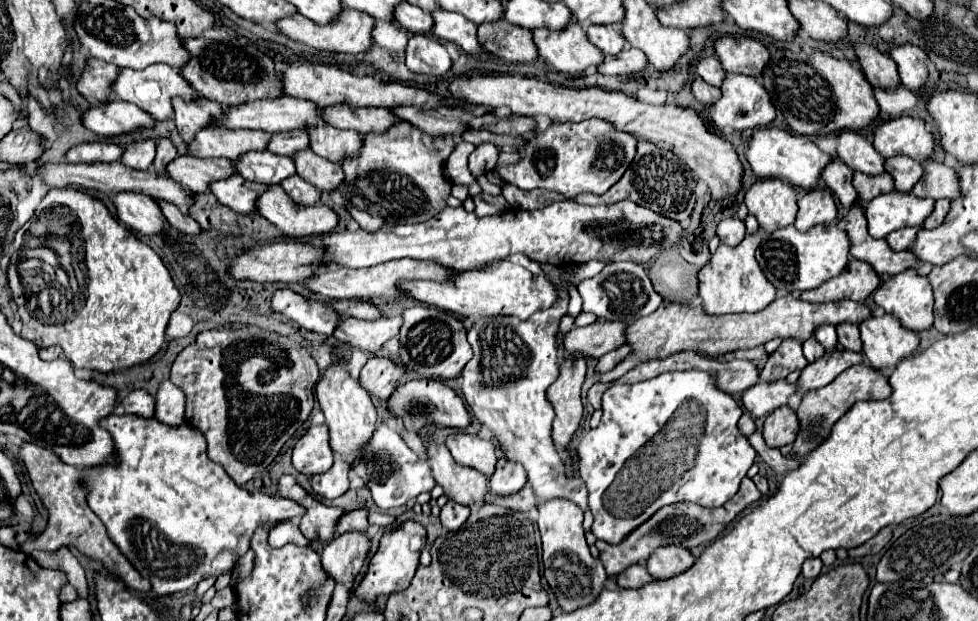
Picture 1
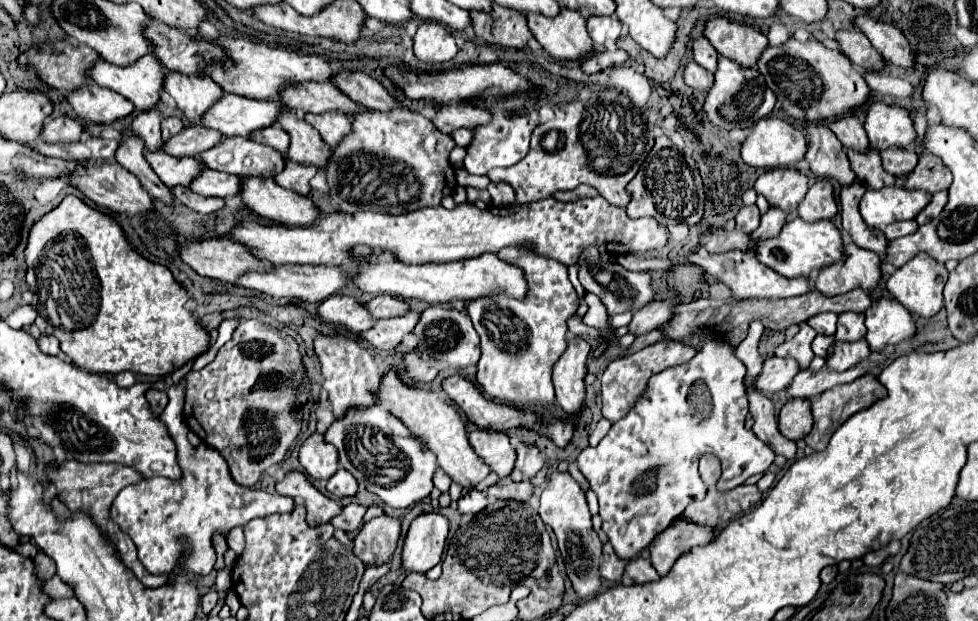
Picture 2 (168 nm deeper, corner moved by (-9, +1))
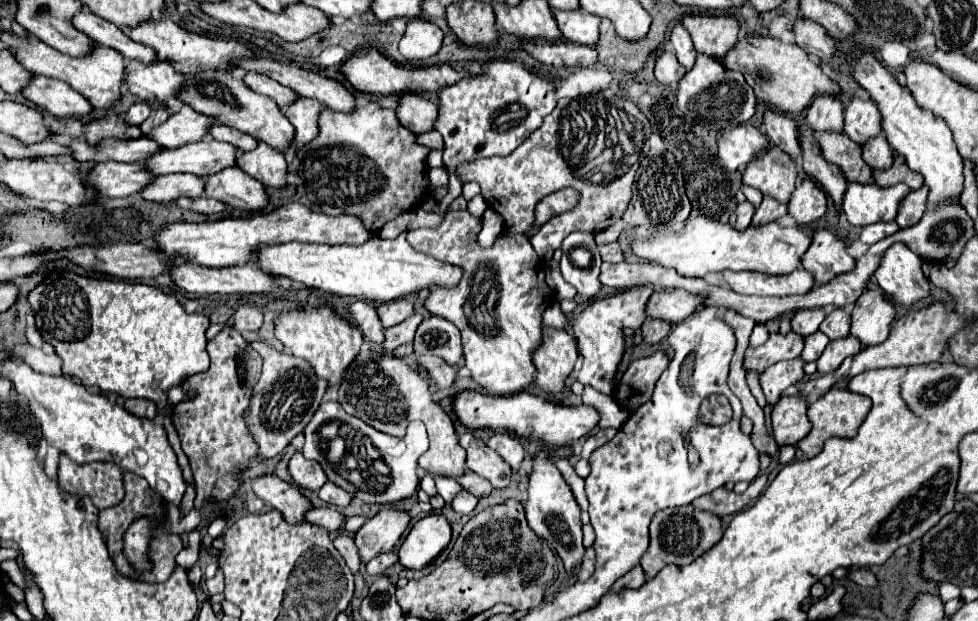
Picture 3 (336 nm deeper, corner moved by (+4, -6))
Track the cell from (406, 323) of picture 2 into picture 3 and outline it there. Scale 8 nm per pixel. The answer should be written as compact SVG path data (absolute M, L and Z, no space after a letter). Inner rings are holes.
M414 313L414 315L408 317L404 323L386 329L386 331L384 331L384 333L386 333L386 341L382 343L382 347L392 353L396 347L400 347L400 345L404 345L404 343L410 343L410 341L414 339L416 329L418 329L418 325L420 325L422 321L424 321L424 315L422 315L422 313Z

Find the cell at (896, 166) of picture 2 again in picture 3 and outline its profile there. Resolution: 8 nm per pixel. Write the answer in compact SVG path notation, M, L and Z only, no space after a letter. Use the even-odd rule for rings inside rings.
M876 135L862 145L862 157L874 169L888 169L892 165L894 153L888 147L888 141L884 139L884 135Z

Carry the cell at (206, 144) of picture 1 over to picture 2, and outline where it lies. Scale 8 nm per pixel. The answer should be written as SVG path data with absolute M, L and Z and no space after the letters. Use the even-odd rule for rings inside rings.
M197 124L197 126L183 128L167 144L163 144L163 150L173 156L199 156L199 154L207 152L209 148L215 148L223 140L225 140L225 136L219 134L217 130Z

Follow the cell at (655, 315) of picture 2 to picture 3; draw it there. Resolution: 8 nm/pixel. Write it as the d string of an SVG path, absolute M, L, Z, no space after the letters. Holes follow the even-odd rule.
M656 289L656 293L648 301L648 317L680 323L702 303L704 295L696 295L686 289Z

